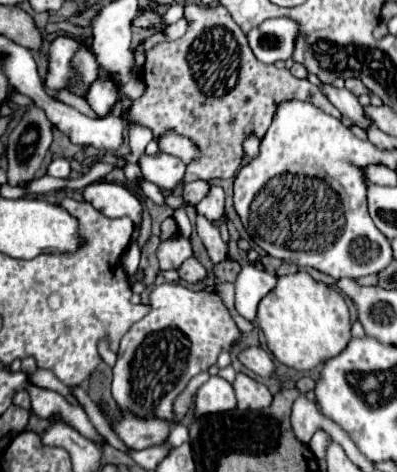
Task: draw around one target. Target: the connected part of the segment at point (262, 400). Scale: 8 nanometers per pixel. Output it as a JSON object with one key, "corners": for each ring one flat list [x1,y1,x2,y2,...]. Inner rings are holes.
{"corners":[[237,373,233,387,237,393,237,409,241,411,263,409,263,407,269,407,273,401,271,391,263,383,257,383,255,379,247,377,245,373]]}

